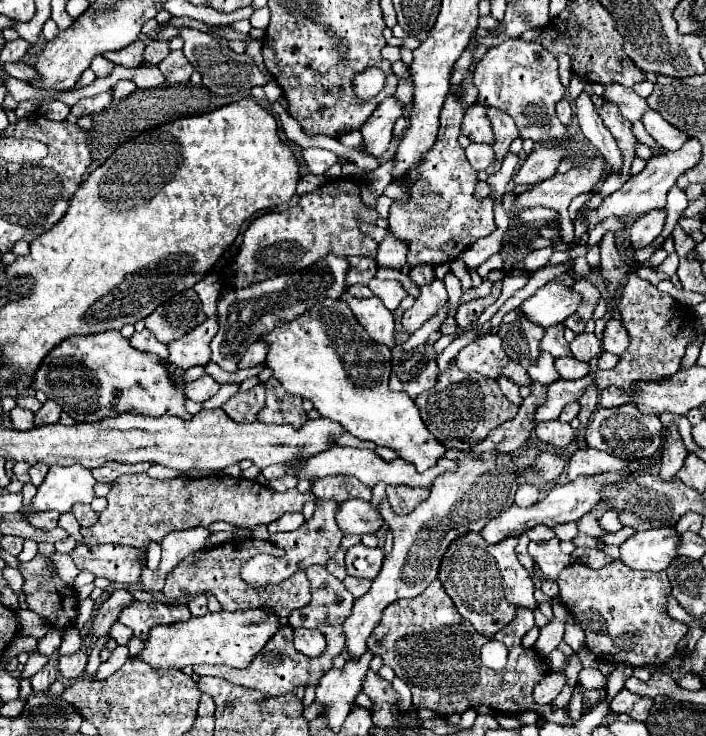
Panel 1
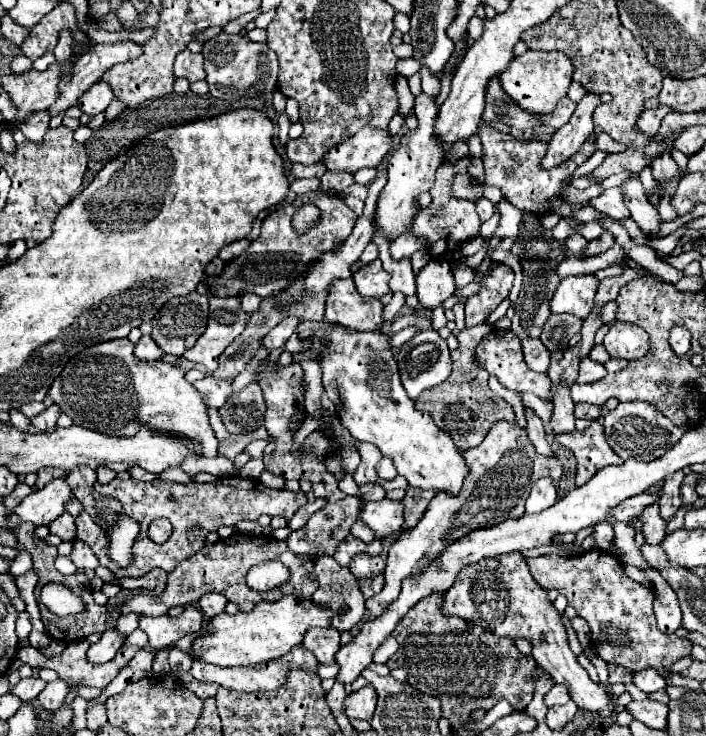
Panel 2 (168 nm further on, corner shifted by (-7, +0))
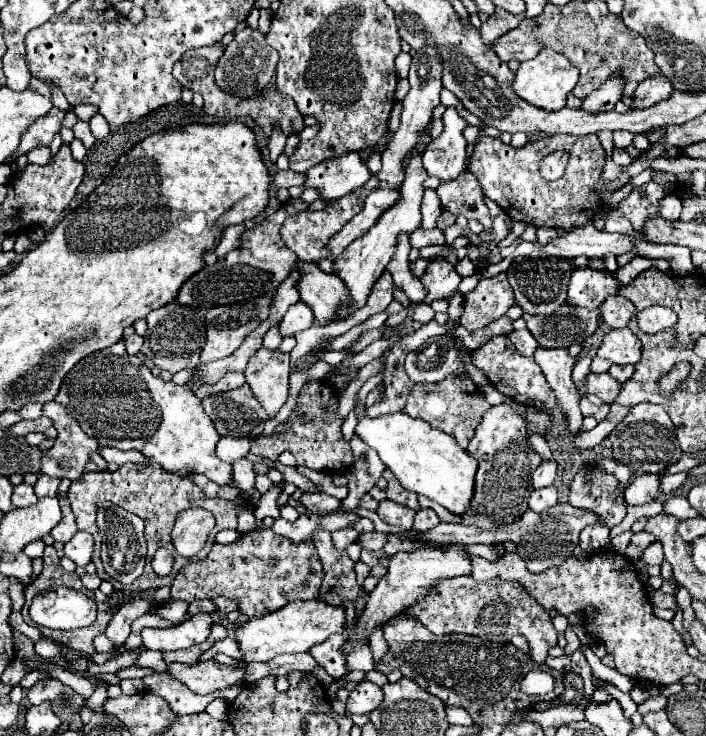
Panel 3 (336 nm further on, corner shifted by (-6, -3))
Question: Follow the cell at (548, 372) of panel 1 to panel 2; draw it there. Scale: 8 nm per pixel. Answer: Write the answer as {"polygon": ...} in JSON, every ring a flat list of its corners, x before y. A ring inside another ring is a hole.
{"polygon":[[525,338,521,344,523,344,523,356,525,356,527,366,531,370,535,370,535,372,547,374,549,362,551,362,551,352,547,348,543,348,541,340,537,340,537,338]]}

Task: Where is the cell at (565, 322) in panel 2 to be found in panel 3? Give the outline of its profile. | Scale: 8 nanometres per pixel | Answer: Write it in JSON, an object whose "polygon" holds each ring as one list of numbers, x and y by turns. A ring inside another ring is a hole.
{"polygon":[[564,303,562,307,558,307,558,311,554,311,554,315,548,315,548,317,526,315,524,319,530,333,542,347,570,347,574,343,582,345,590,335,594,335,594,331,598,329,598,317,600,317,600,309,586,311,586,309,570,307,568,303]]}

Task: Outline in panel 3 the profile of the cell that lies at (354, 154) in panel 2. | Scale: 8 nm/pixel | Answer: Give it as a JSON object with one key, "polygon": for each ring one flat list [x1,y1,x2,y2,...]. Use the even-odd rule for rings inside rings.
{"polygon":[[346,153,306,171,304,187,318,189,324,201,336,201,354,189,360,189,368,179,370,171,360,161,358,153]]}

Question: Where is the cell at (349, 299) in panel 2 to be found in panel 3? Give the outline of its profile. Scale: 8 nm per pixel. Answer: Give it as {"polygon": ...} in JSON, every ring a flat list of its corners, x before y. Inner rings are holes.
{"polygon":[[298,261,298,293,300,299,314,311,316,323,328,325,336,321,336,311,348,301,346,285,334,273,318,271,316,263]]}

